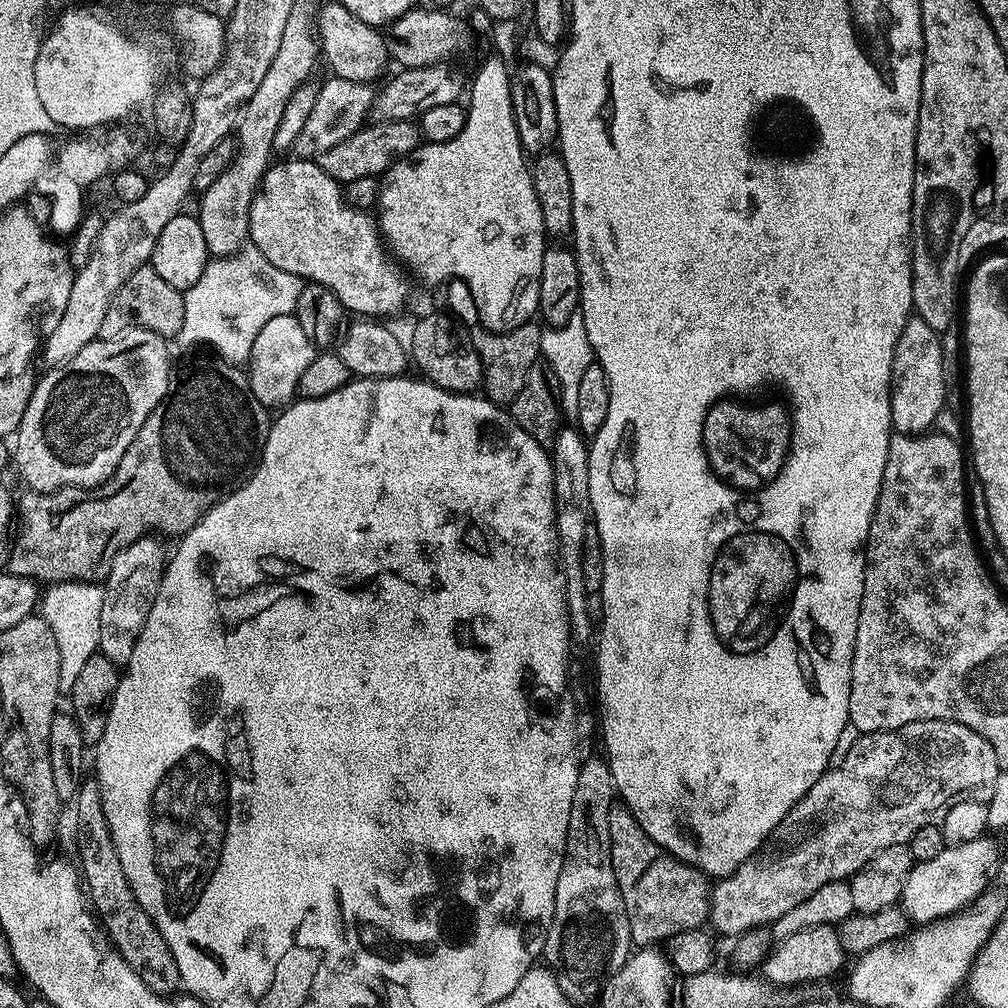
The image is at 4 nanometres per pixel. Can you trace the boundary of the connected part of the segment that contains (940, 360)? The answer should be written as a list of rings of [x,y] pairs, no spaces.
[[[910,318],[894,346],[892,363],[892,426],[897,433],[905,436],[924,434],[934,425],[940,412],[945,411],[944,404],[944,348],[940,345],[941,333],[930,330],[926,322],[919,318]]]

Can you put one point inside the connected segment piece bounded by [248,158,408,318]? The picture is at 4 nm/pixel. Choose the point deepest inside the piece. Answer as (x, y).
(300, 220)

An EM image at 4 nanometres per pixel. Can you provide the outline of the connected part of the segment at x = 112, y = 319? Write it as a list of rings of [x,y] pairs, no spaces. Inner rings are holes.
[[[151,266],[134,270],[134,274],[126,278],[126,282],[110,302],[106,318],[102,318],[99,339],[114,338],[126,328],[145,328],[165,338],[176,338],[182,330],[183,302],[184,293],[170,286],[170,282],[165,282]]]

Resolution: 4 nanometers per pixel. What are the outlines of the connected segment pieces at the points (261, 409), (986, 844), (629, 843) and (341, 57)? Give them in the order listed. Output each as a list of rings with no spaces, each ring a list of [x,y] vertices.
[[[216,354],[209,355],[196,356],[193,360],[186,361],[177,372],[175,369],[174,383],[171,385],[170,391],[164,395],[162,402],[158,402],[158,406],[154,406],[154,410],[150,410],[150,418],[146,418],[146,422],[142,422],[142,430],[138,430],[134,442],[130,442],[126,454],[122,454],[122,458],[115,470],[112,471],[109,480],[104,481],[103,484],[97,484],[95,488],[59,488],[56,492],[28,494],[28,497],[21,504],[19,501],[19,524],[20,518],[22,522],[20,533],[17,536],[15,533],[10,544],[7,571],[11,572],[13,576],[21,576],[23,580],[39,582],[41,585],[44,583],[44,586],[65,584],[71,580],[81,582],[103,581],[108,575],[113,558],[126,546],[130,546],[135,540],[145,539],[149,534],[160,534],[156,532],[165,532],[166,535],[173,536],[173,538],[189,532],[219,500],[224,499],[231,492],[236,492],[255,474],[268,441],[268,432],[272,428],[273,417],[270,415],[270,409],[262,402],[258,402],[258,398],[254,398],[254,390],[248,381],[248,373],[243,367],[237,366]]]
[[[986,839],[949,844],[944,847],[942,854],[938,854],[938,858],[930,858],[930,862],[917,860],[913,863],[902,897],[902,907],[913,925],[923,926],[951,915],[989,891],[991,884],[988,883],[992,875],[997,875],[1002,857],[999,846]]]
[[[623,802],[610,806],[610,858],[626,906],[633,945],[659,945],[686,930],[701,927],[709,919],[709,877],[660,848]]]
[[[338,2],[325,3],[318,17],[318,39],[323,59],[328,59],[332,76],[341,76],[350,82],[372,84],[384,72],[384,67],[390,64],[388,42],[381,29],[362,22],[346,6]]]

